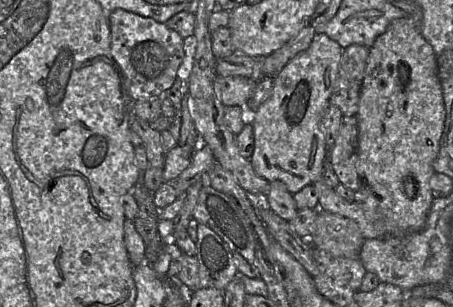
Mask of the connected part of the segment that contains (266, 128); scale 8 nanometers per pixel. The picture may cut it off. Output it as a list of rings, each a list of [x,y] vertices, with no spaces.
[[[315,34],[310,46],[274,77],[272,94],[259,106],[252,123],[254,151],[250,162],[257,175],[268,182],[282,181],[291,194],[314,184],[319,196],[318,210],[354,220],[365,239],[382,238],[388,236],[383,219],[368,219],[359,202],[345,200],[323,180],[327,146],[321,122],[338,78],[342,51],[326,34]]]

